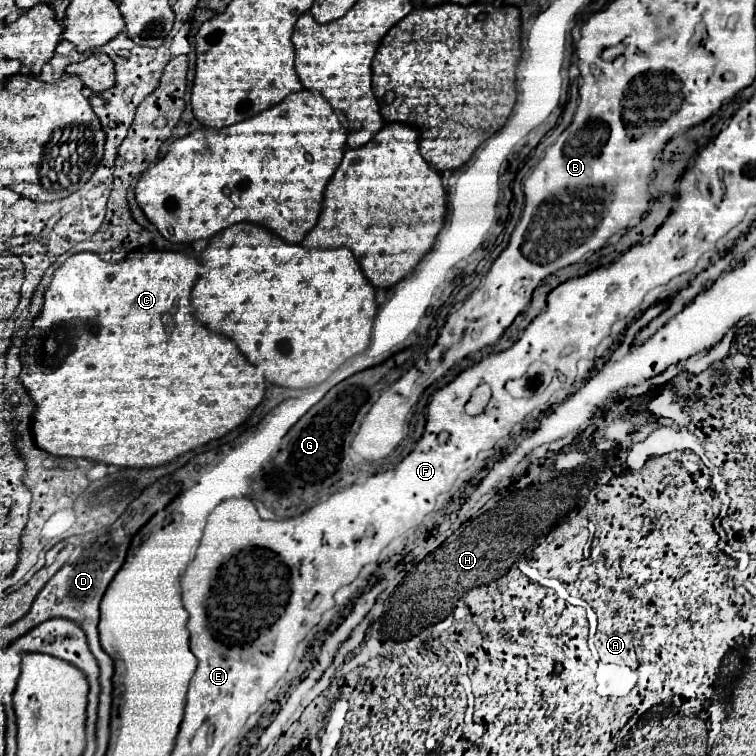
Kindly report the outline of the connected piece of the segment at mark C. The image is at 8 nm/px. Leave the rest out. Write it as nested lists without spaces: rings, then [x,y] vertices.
[[[80,252],[70,256],[52,276],[50,286],[44,292],[44,306],[40,314],[34,318],[32,328],[36,332],[26,334],[22,348],[20,348],[20,362],[22,372],[18,380],[32,396],[32,402],[36,404],[36,410],[32,414],[32,436],[34,444],[40,446],[40,450],[52,454],[52,456],[66,456],[66,458],[88,458],[92,462],[112,464],[112,466],[124,466],[124,468],[154,468],[164,466],[178,458],[180,454],[186,454],[198,446],[208,444],[210,440],[222,438],[236,426],[240,426],[254,408],[262,402],[266,380],[256,372],[256,368],[242,356],[242,352],[236,348],[232,340],[226,336],[220,336],[216,332],[210,332],[204,324],[200,324],[190,308],[186,306],[192,286],[196,282],[196,272],[200,268],[200,260],[196,256],[188,256],[182,252],[146,252],[142,258],[126,258],[122,262],[104,262],[100,256],[92,252]]]

